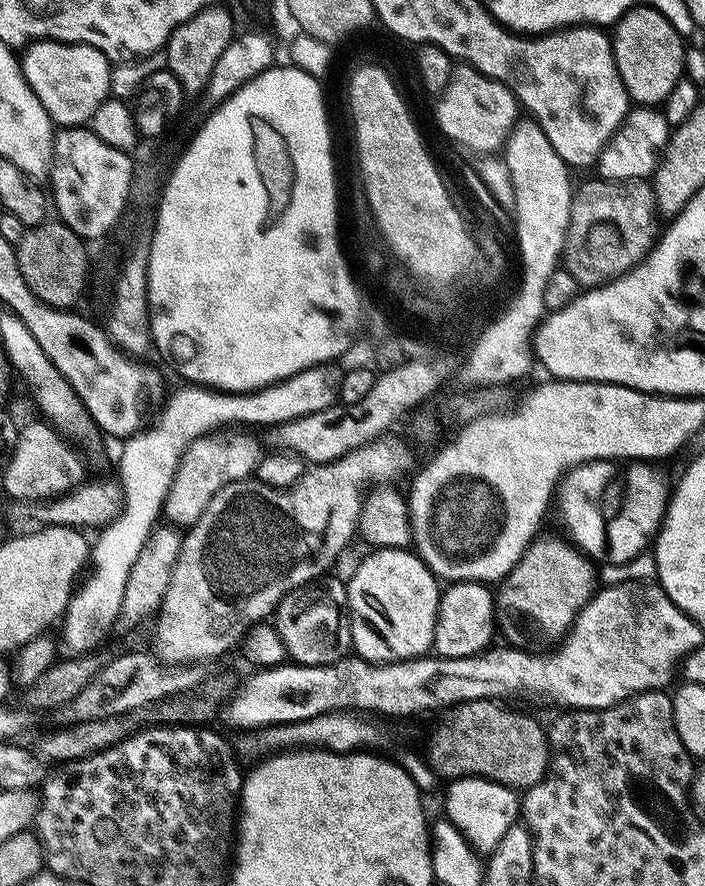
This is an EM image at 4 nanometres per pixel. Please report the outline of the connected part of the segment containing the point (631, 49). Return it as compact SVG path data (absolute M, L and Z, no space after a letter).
M649 7L636 8L629 12L627 16L622 17L620 23L615 25L614 32L616 32L616 36L614 35L612 40L612 53L616 55L616 65L629 97L640 106L663 105L670 93L680 85L680 81L685 79L686 76L684 64L685 37L676 33L674 26L662 13L656 12Z

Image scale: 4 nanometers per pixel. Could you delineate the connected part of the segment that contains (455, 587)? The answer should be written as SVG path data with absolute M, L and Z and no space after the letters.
M452 584L440 597L440 613L436 619L434 652L445 660L461 660L479 656L493 647L498 621L498 600L486 584Z

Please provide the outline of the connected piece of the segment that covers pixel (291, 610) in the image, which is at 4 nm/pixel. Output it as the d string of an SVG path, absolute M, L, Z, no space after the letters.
M321 578L291 592L274 613L274 627L289 657L305 668L330 666L353 651L352 611L348 609L348 585L342 579Z

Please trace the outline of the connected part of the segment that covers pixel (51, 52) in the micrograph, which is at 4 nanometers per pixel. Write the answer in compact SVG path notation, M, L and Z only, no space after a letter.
M57 39L37 40L23 53L22 67L26 82L34 94L38 94L42 106L46 106L52 123L61 129L91 125L98 106L112 96L112 61L102 54L102 50L85 44L61 44Z

